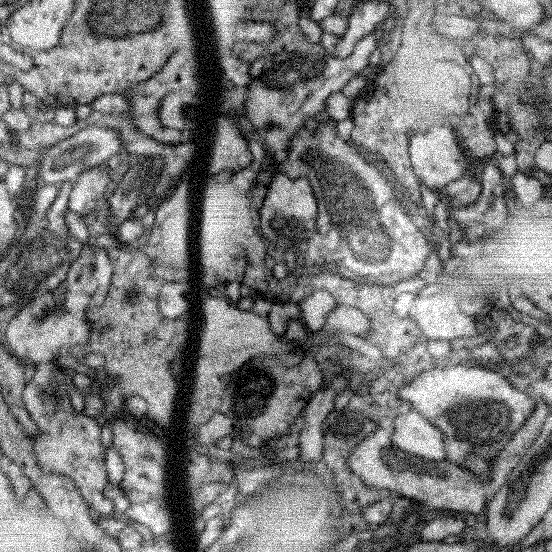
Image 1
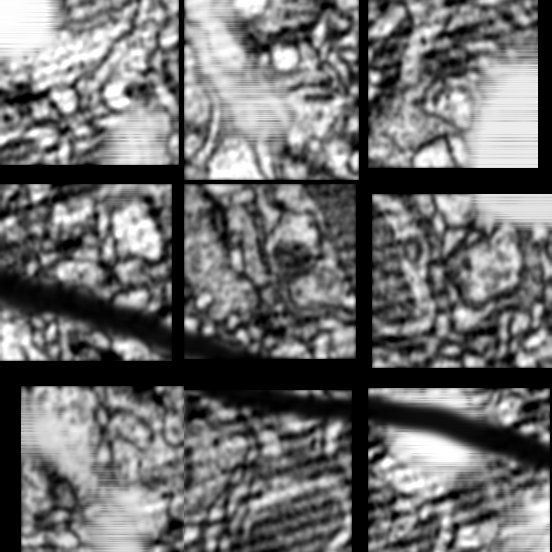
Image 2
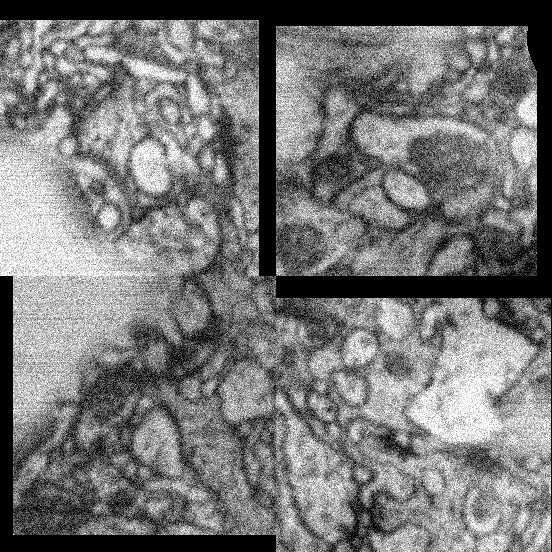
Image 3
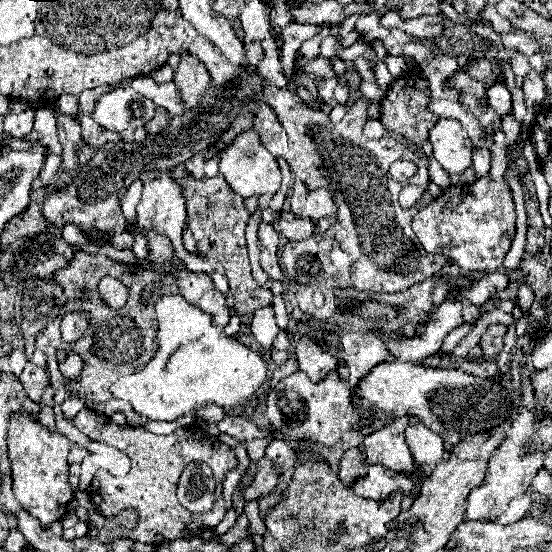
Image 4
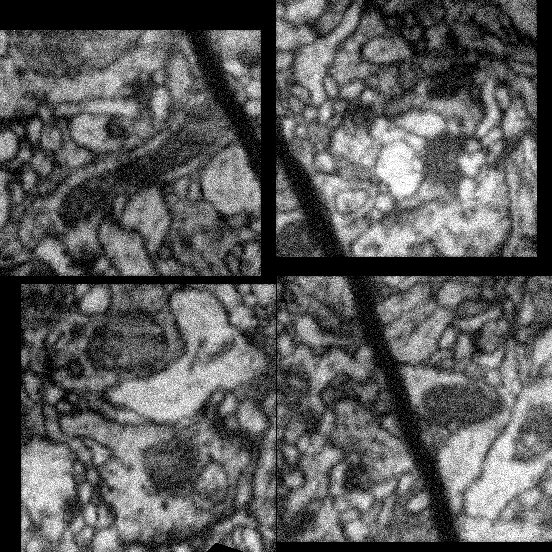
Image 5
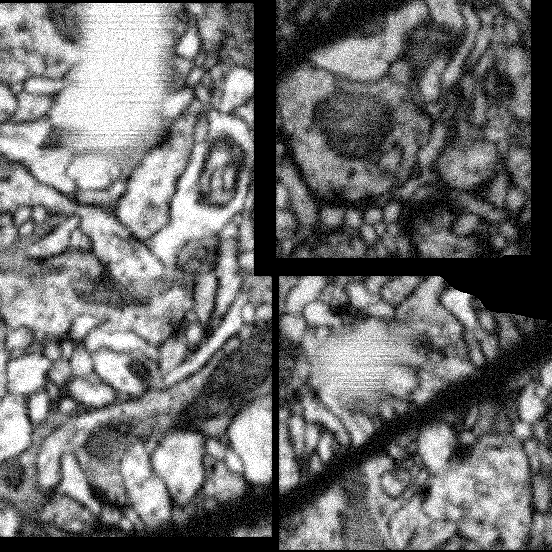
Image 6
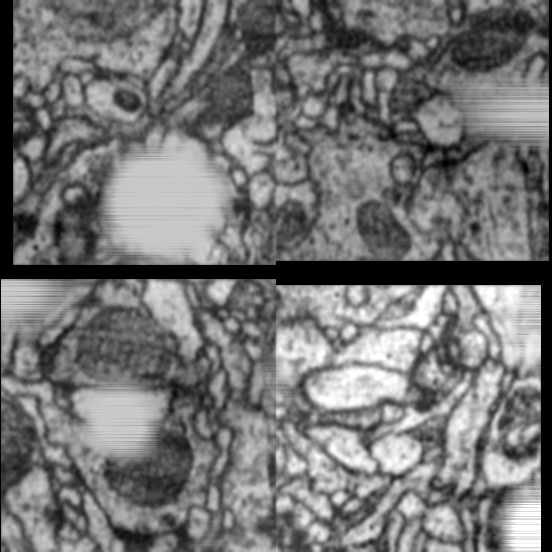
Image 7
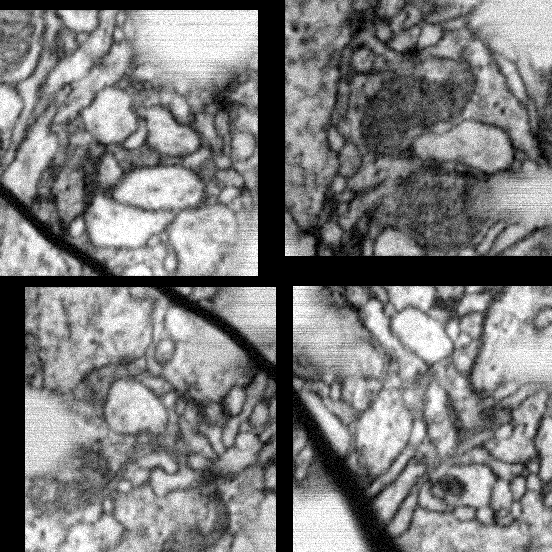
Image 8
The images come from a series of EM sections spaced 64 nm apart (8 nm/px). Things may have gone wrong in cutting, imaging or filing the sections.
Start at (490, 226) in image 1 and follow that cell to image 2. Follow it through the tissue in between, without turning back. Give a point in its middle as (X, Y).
(490, 269)

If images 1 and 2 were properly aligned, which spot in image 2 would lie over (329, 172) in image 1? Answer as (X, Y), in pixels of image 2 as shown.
(334, 199)

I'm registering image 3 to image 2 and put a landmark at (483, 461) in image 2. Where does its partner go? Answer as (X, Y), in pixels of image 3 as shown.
(449, 206)

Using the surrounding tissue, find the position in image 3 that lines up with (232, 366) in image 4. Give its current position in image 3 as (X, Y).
(490, 349)

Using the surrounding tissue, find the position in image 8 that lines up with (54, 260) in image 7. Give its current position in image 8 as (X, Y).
(531, 314)

